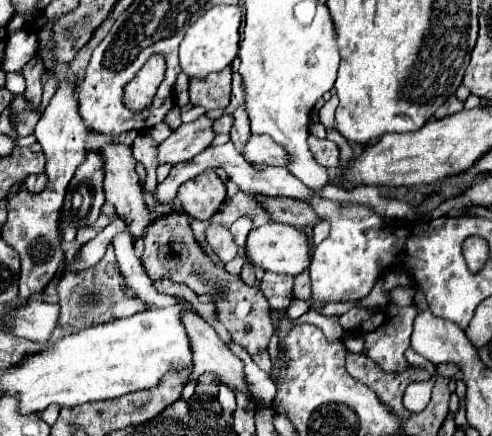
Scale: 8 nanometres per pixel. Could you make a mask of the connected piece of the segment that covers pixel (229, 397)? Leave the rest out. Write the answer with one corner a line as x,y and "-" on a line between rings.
219,386
218,401
225,412
234,413
236,409
236,399
234,392
227,386

